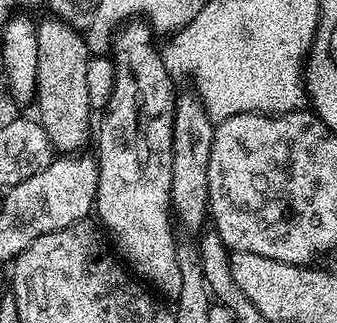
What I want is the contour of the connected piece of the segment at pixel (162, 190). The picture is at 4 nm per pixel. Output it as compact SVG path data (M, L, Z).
M133 18L128 22L122 23L120 27L113 32L111 36L111 63L113 65L113 85L109 91L109 98L105 102L105 107L100 113L101 121L95 124L95 144L97 140L97 152L95 151L95 159L97 162L97 199L95 201L95 216L99 221L100 227L111 237L112 243L117 243L116 251L119 253L120 259L136 275L140 277L146 285L151 286L154 293L160 294L166 301L173 302L177 299L177 295L182 289L182 279L179 274L179 262L177 261L177 240L173 238L173 226L169 222L171 220L171 138L173 137L173 119L175 118L175 102L177 101L177 92L173 88L173 80L169 77L169 68L165 65L163 57L157 53L157 48L153 45L153 36L155 32L152 27L144 19Z

